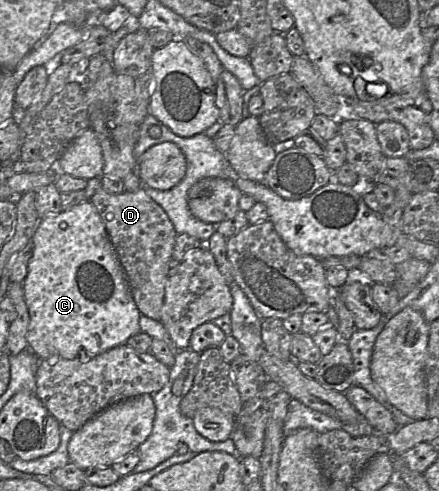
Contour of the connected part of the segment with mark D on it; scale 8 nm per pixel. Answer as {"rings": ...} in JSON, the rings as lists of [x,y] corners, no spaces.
{"rings":[[[100,186],[89,201],[94,204],[103,220],[140,314],[160,321],[169,278],[167,267],[173,257],[177,236],[169,216],[142,187],[134,192],[124,190],[120,194],[112,194]]]}

